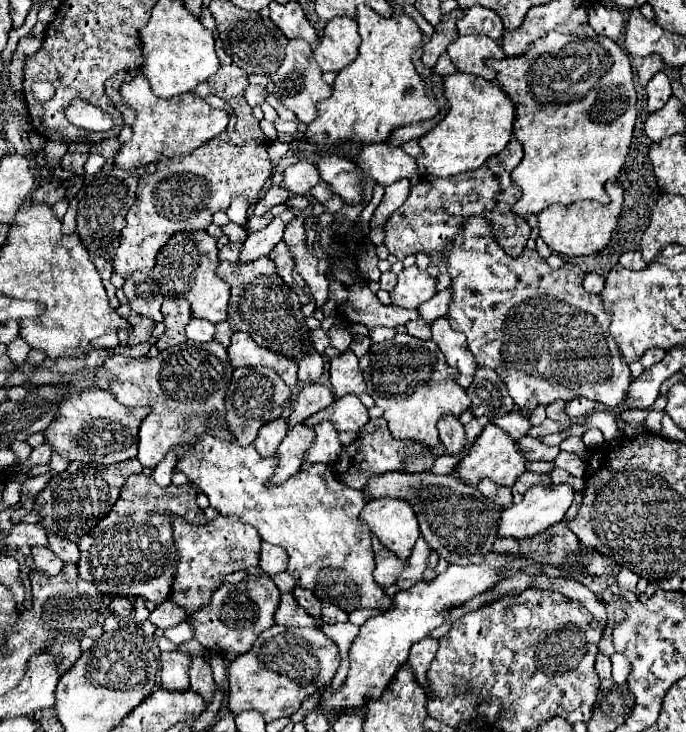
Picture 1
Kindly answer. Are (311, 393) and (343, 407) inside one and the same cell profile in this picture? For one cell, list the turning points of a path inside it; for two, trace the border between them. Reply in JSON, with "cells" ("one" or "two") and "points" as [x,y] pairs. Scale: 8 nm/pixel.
{"cells":"two","points":[[304,423],[304,420],[307,420],[310,416],[313,416],[316,412],[329,408],[337,399]]}

